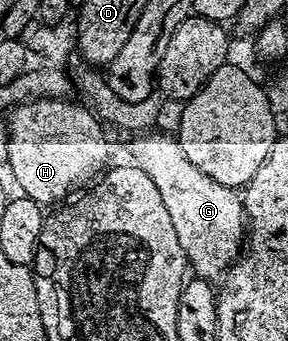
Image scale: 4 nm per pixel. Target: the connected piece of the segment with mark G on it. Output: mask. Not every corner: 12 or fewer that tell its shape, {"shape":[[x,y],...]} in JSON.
{"shape":[[135,133],[129,165],[164,199],[189,269],[221,279],[244,242],[242,194],[177,137]]}

